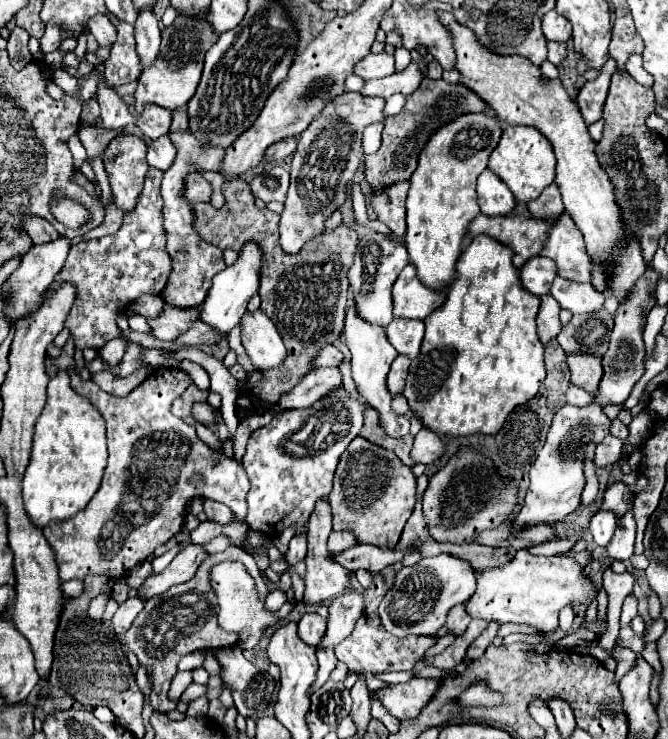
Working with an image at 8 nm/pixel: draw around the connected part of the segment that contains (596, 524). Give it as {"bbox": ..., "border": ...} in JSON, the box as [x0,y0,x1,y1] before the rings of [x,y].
{"bbox":[590,510,618,546],"border":[[[600,510],[592,516],[590,520],[590,532],[594,536],[594,542],[598,546],[606,546],[614,534],[618,526],[618,520],[616,520],[616,514],[610,512],[610,510]]]}

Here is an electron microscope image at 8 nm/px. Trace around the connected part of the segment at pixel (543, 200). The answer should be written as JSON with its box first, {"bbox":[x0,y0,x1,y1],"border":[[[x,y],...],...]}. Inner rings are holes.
{"bbox":[528,184,564,218],"border":[[[550,184],[548,188],[544,188],[544,192],[528,202],[528,210],[534,218],[550,218],[550,216],[558,216],[564,212],[562,208],[562,194],[558,192],[558,184]]]}

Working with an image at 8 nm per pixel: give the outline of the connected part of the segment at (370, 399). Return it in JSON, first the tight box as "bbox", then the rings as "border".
{"bbox":[344,300,410,438],"border":[[[354,300],[350,302],[350,306],[346,310],[344,338],[346,338],[346,346],[350,348],[350,354],[352,354],[352,378],[358,386],[360,396],[366,400],[366,404],[370,404],[372,408],[378,410],[380,420],[390,436],[394,436],[394,438],[406,436],[410,432],[410,420],[408,420],[408,416],[394,416],[392,414],[392,408],[390,408],[392,396],[386,390],[386,374],[390,370],[392,360],[398,356],[398,352],[394,352],[394,346],[388,342],[384,328],[378,328],[374,324],[366,324],[366,320],[362,320],[358,316],[358,310],[354,308]]]}

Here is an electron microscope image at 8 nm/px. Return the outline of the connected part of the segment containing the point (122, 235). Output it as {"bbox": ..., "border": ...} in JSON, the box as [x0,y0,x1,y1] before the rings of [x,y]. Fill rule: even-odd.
{"bbox":[56,168,170,350],"border":[[[150,168],[138,204],[134,212],[124,216],[120,230],[112,236],[84,240],[72,246],[62,272],[56,276],[56,282],[68,280],[78,286],[78,296],[66,318],[66,328],[72,332],[80,350],[100,350],[108,340],[124,338],[116,320],[134,300],[144,294],[158,294],[166,286],[170,256],[166,252],[166,232],[162,230],[162,176],[158,168]]]}

